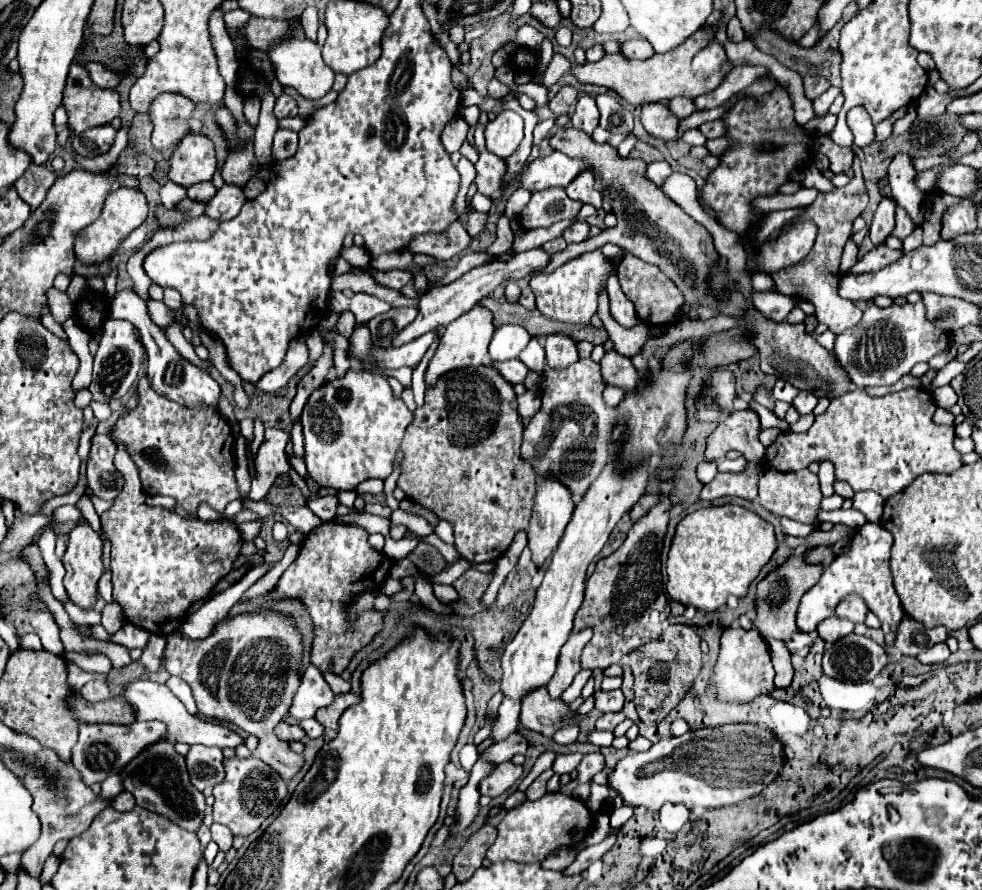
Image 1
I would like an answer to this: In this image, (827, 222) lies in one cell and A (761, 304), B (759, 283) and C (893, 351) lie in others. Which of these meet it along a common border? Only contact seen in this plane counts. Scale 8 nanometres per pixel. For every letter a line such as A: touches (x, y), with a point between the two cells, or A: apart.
A: touches (787, 294)
B: touches (772, 281)
C: touches (852, 326)

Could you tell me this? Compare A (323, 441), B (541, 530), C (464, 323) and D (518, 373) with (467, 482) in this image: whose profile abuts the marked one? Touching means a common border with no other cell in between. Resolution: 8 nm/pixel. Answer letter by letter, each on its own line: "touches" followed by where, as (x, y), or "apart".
A: touches (406, 430)
B: touches (532, 505)
C: touches (454, 370)
D: touches (500, 374)

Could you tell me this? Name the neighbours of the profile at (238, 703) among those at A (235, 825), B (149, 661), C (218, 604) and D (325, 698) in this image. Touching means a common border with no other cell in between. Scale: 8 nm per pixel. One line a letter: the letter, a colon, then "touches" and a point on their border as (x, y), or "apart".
A: touches (271, 767)
B: touches (164, 650)
C: touches (204, 638)
D: touches (294, 694)

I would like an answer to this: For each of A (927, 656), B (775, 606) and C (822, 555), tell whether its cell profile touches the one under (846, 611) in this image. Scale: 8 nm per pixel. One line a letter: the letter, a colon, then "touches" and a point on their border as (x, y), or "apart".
A: apart
B: apart
C: apart

